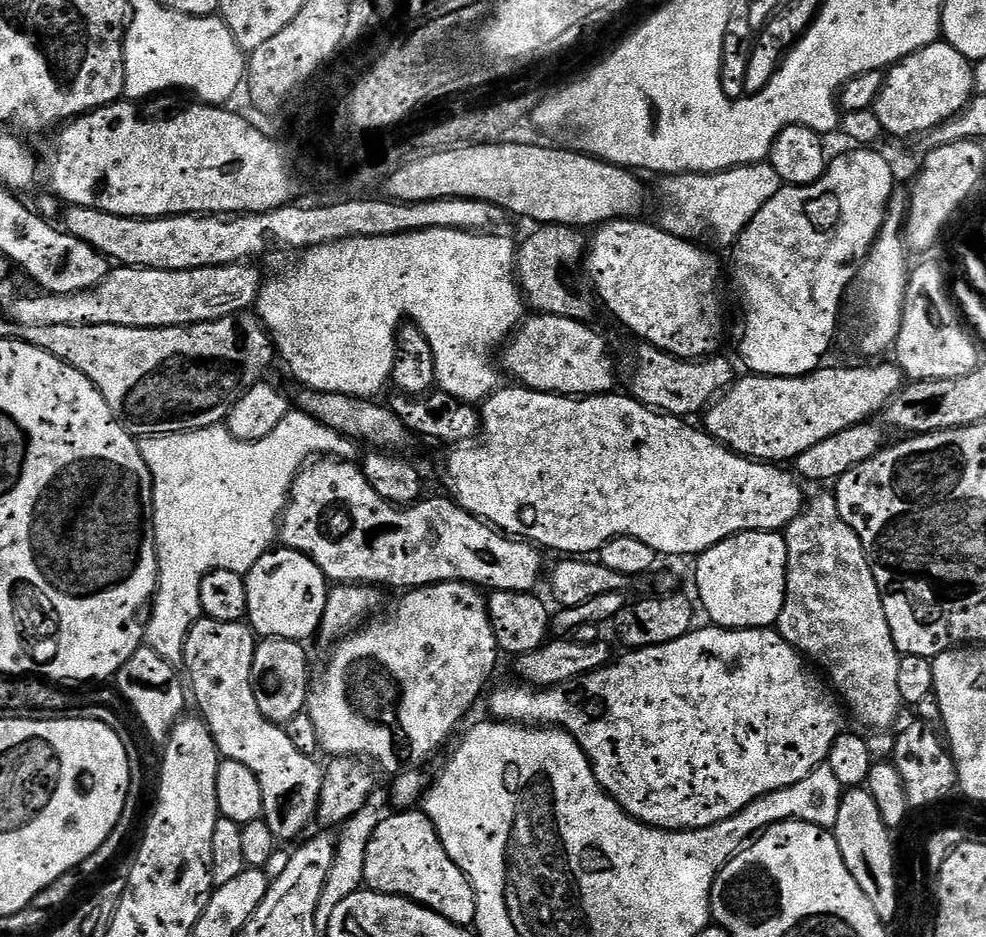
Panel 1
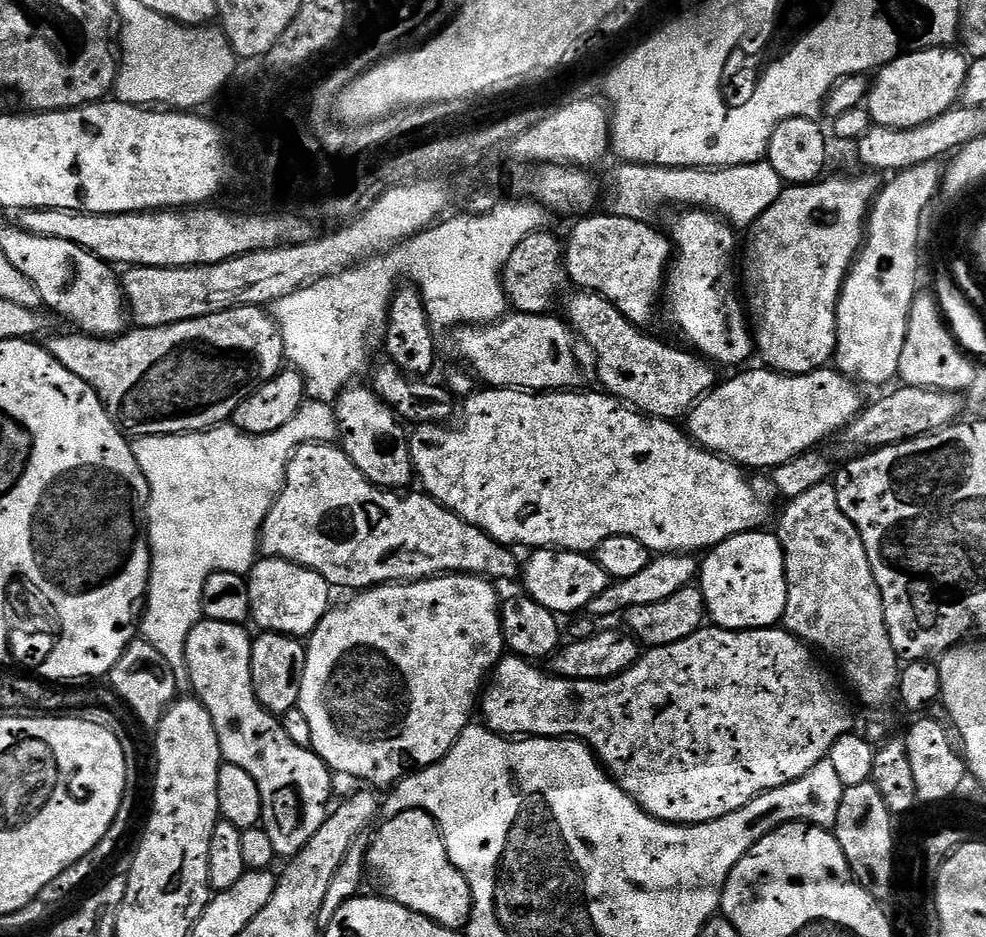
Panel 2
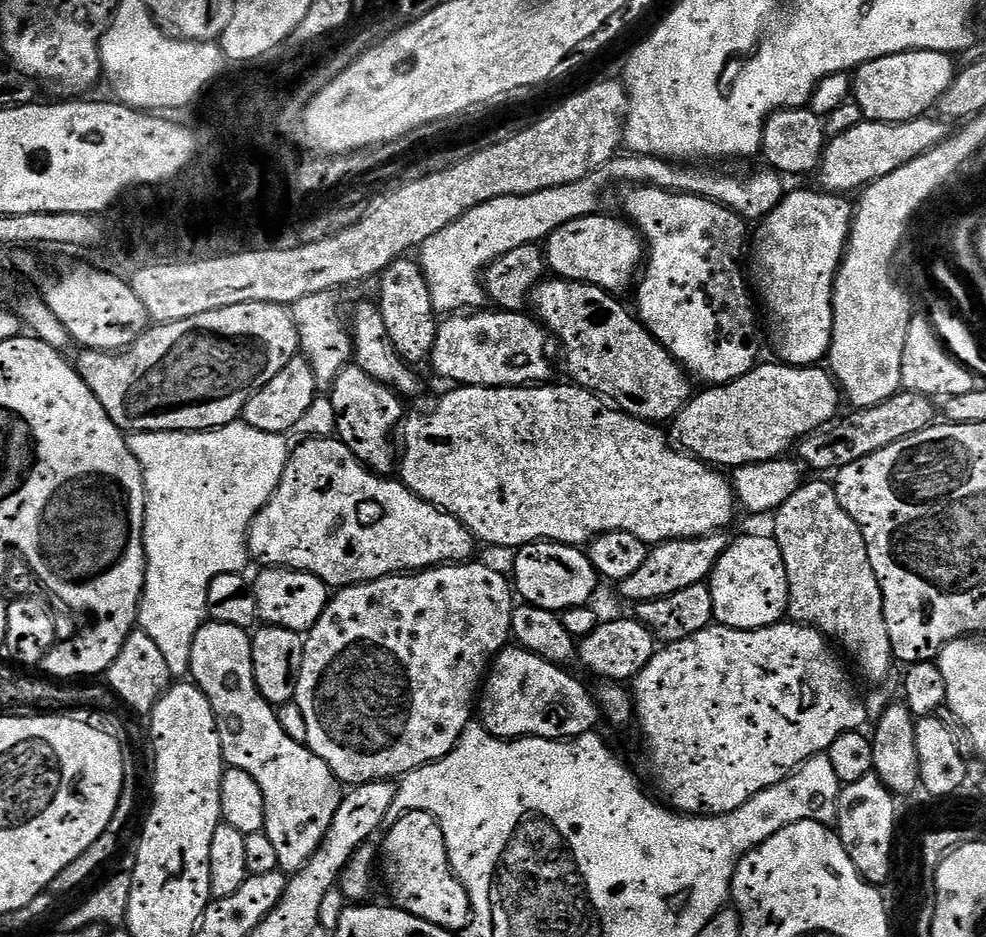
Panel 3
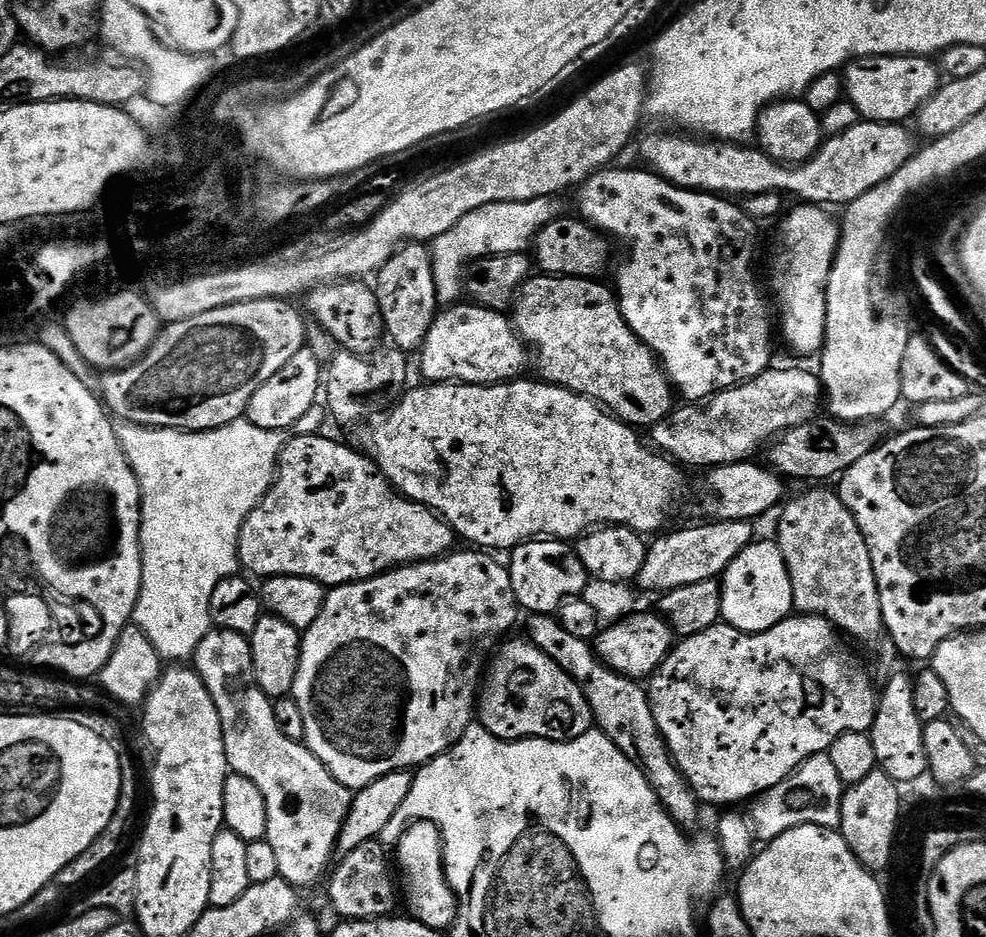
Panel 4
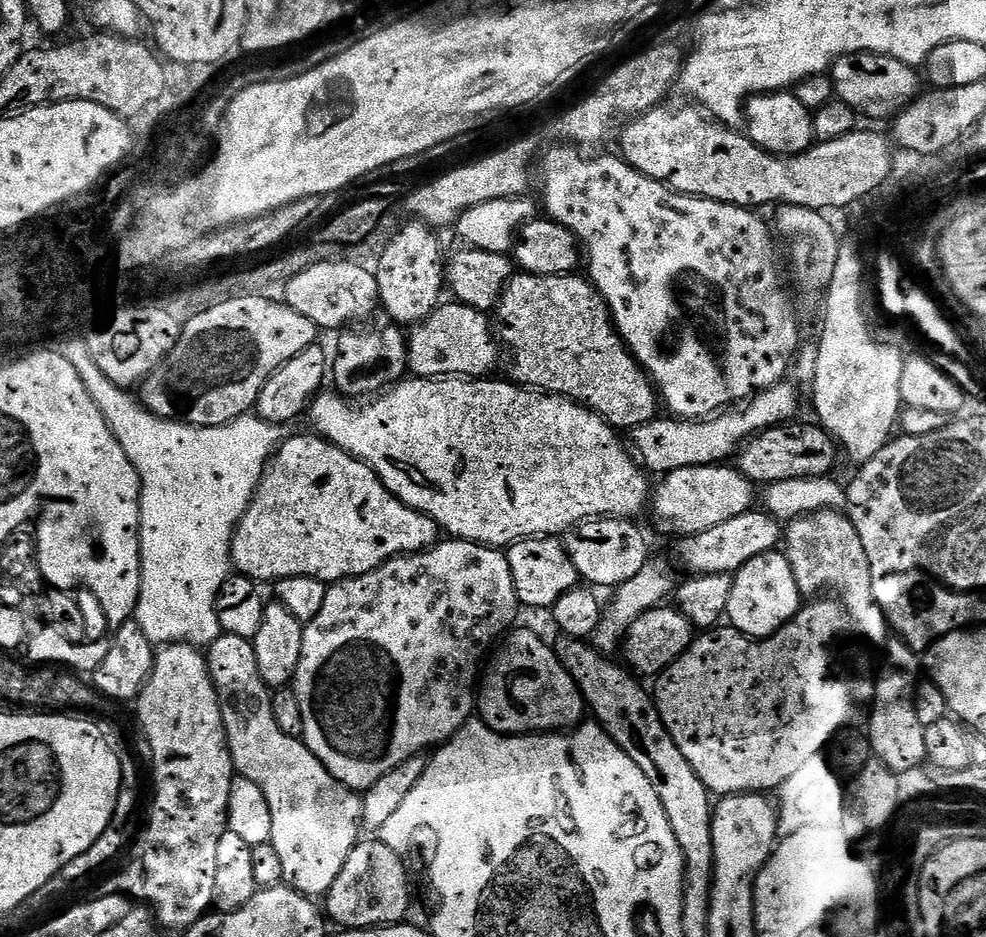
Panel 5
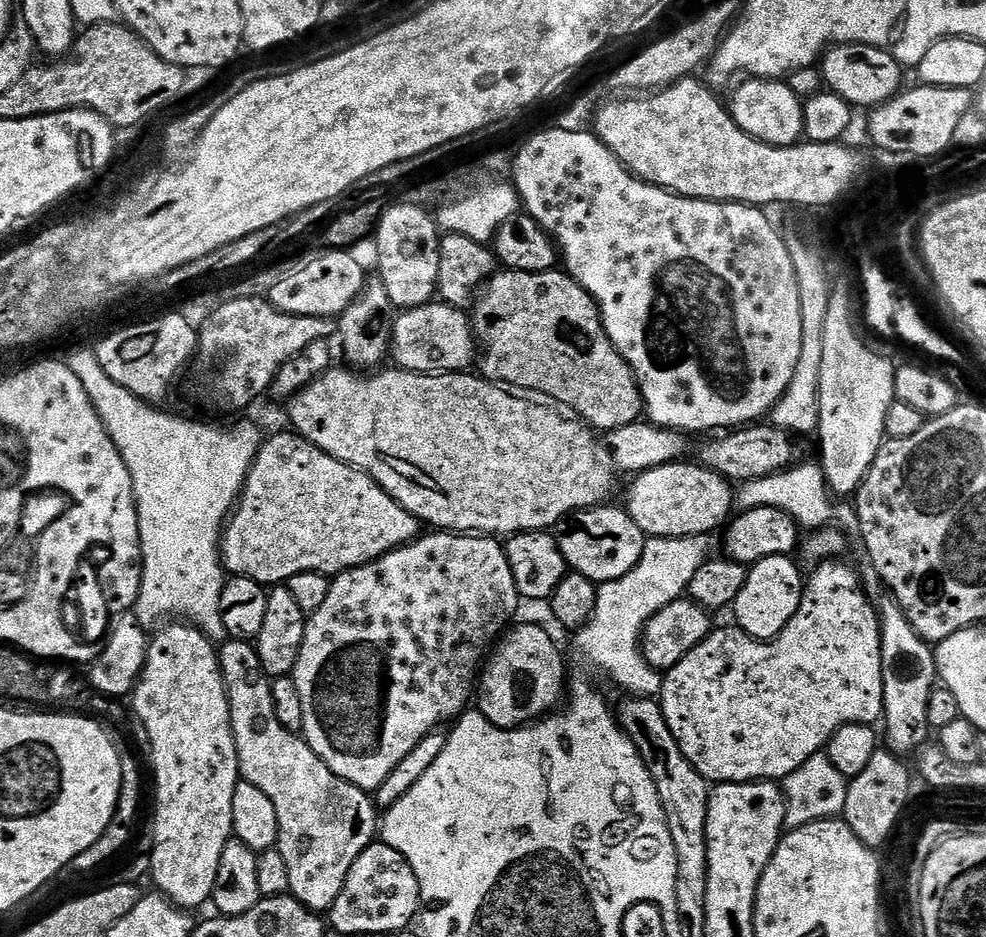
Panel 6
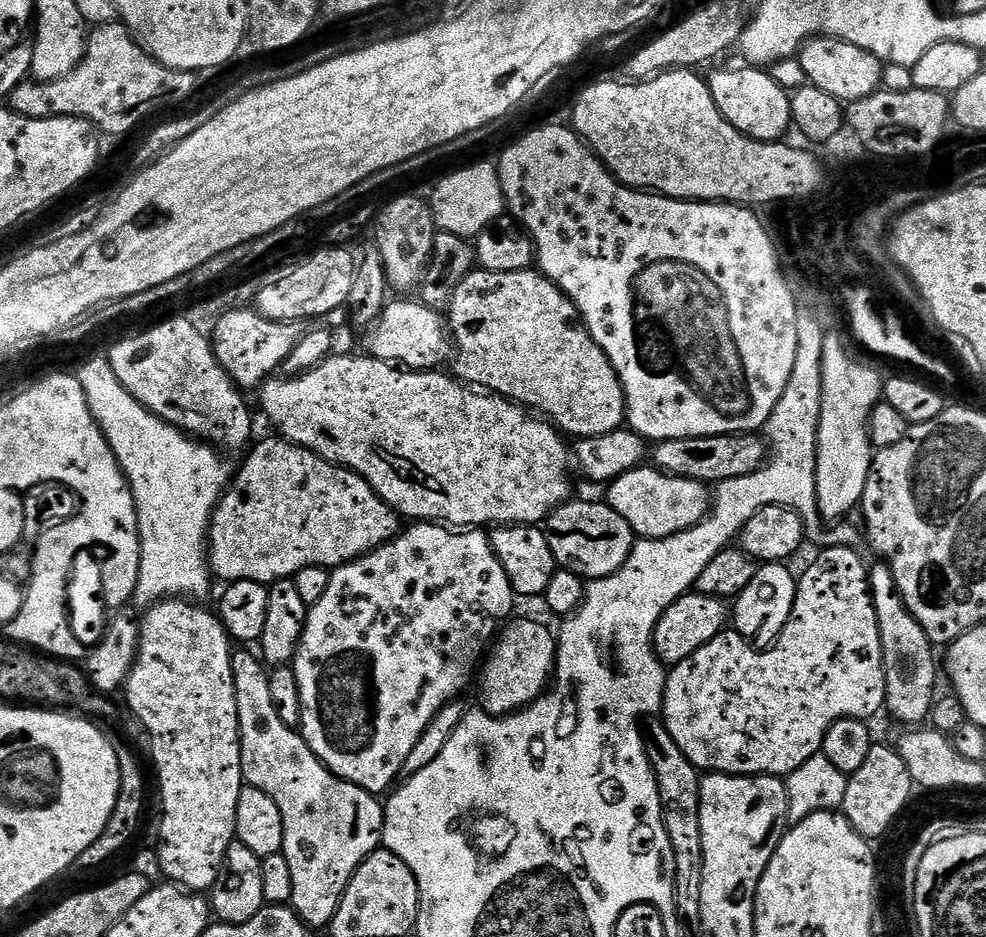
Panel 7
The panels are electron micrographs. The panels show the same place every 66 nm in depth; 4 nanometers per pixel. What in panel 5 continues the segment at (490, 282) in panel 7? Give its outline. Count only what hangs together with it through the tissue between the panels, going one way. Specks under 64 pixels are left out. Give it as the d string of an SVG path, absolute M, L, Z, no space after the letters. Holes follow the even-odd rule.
M513 275L494 309L494 332L501 345L508 344L508 352L512 355L511 379L515 383L553 396L575 400L603 416L604 421L617 430L631 430L657 419L656 385L648 379L647 372L629 352L627 344L620 339L616 325L612 323L608 304L601 298L591 280L583 275Z

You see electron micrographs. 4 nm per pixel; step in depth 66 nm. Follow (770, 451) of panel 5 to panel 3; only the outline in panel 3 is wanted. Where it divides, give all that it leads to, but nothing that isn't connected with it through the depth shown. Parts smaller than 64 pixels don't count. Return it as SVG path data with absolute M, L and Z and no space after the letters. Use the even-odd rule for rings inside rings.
M901 390L886 402L870 408L849 411L849 416L841 415L828 424L818 426L810 435L799 441L799 459L813 468L813 473L829 474L850 466L850 462L858 462L858 458L866 458L902 438L910 438L910 434L918 434L933 423L933 401L917 392Z

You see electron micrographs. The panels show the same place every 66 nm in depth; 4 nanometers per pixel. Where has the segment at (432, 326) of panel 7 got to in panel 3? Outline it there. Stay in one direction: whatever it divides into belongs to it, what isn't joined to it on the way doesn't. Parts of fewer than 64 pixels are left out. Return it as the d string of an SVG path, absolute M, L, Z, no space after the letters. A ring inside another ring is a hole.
M488 311L452 314L437 327L430 357L433 370L453 380L453 385L474 388L540 386L551 381L554 340L548 329L524 312Z

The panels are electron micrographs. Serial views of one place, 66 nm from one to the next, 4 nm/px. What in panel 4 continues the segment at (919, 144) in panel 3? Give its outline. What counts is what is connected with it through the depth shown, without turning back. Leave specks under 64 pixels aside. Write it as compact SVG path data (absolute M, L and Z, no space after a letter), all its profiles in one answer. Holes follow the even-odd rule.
M903 123L855 124L850 130L825 139L816 155L811 156L806 163L795 166L780 164L764 151L755 147L748 148L752 146L712 142L709 148L704 148L703 139L688 134L648 136L640 144L640 152L648 163L645 165L654 170L657 176L685 190L727 194L732 198L747 198L767 192L789 192L797 196L800 202L817 206L847 206L854 198L866 194L866 190L886 182L886 178L890 178L914 155L912 136L904 127Z

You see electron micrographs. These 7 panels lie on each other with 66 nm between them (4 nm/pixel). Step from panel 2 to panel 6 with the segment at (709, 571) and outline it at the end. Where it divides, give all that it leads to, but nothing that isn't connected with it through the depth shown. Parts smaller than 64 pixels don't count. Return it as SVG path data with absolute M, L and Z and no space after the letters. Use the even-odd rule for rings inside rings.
M775 556L762 558L757 564L748 568L746 586L742 586L742 594L738 594L734 605L735 623L753 640L767 642L775 640L781 630L794 618L804 597L805 577L800 577L800 568L792 556Z

